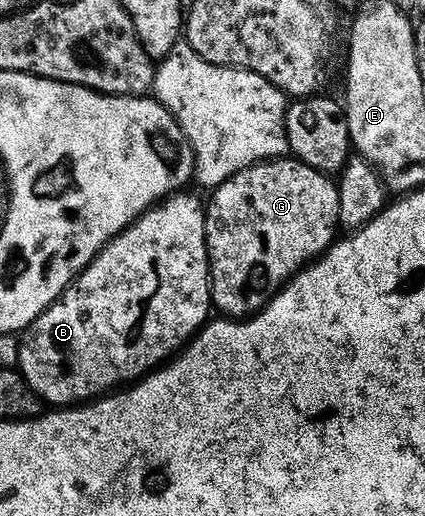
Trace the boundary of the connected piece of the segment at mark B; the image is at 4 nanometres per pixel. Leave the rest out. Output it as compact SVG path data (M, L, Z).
M171 198L165 205L158 205L146 211L141 217L135 219L125 231L120 231L114 235L82 268L77 278L59 295L58 299L21 332L22 344L18 347L18 364L16 364L16 367L22 378L26 380L31 392L39 400L41 400L40 398L47 399L50 405L78 405L83 401L93 400L103 393L113 392L115 389L137 380L140 376L161 364L171 352L181 348L207 322L206 306L209 308L212 300L210 298L208 264L206 261L206 232L200 229L204 223L204 207L201 202L198 204L194 199L178 198Z

